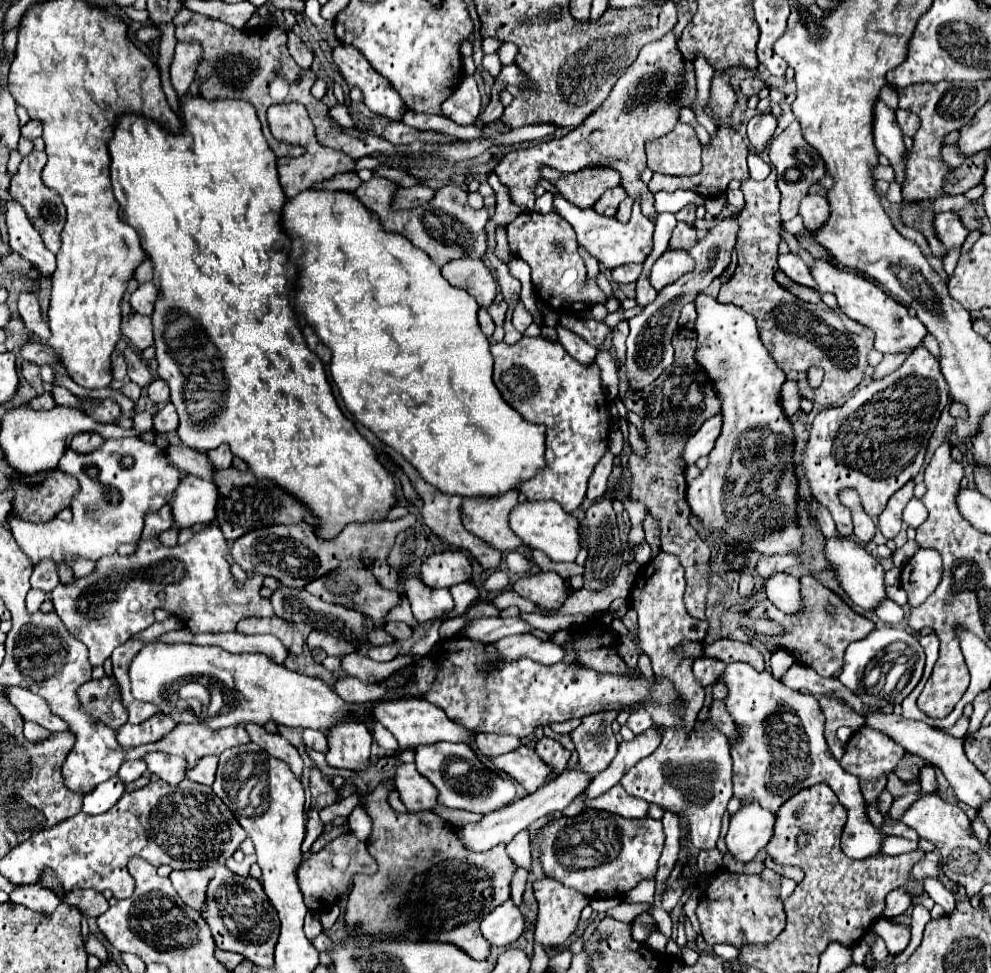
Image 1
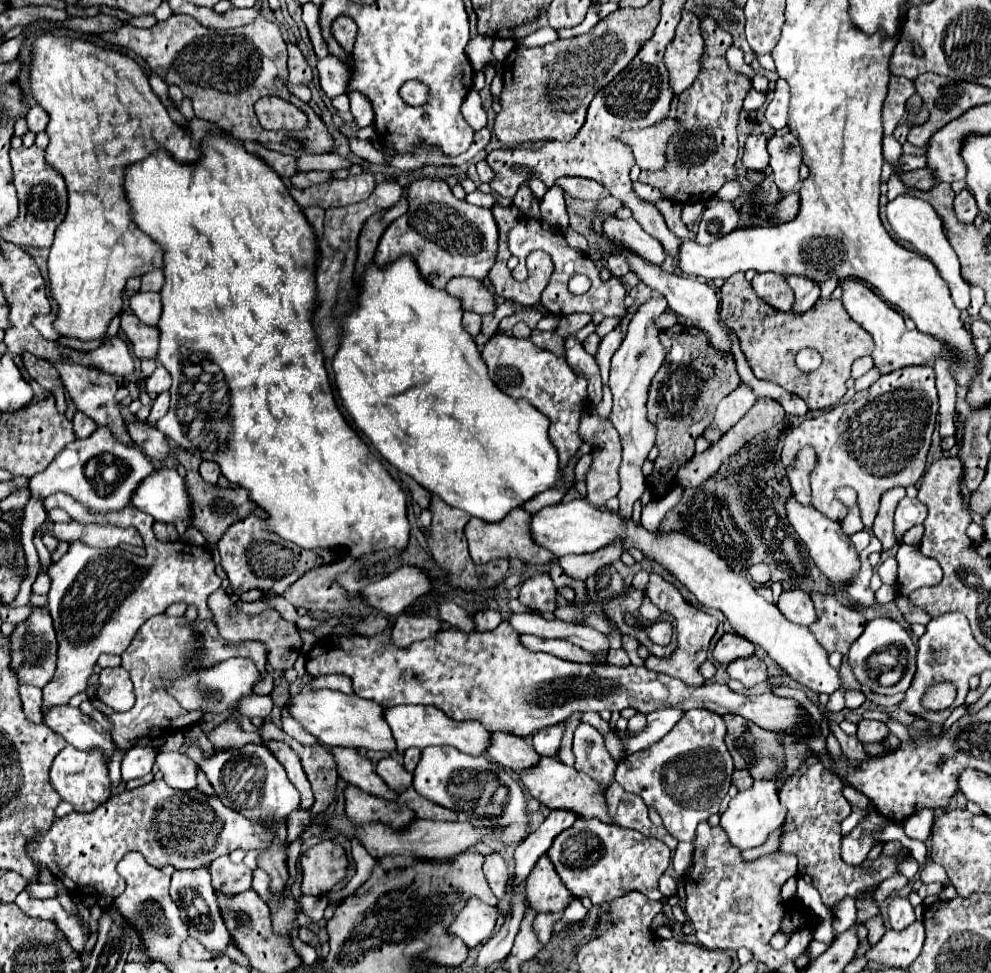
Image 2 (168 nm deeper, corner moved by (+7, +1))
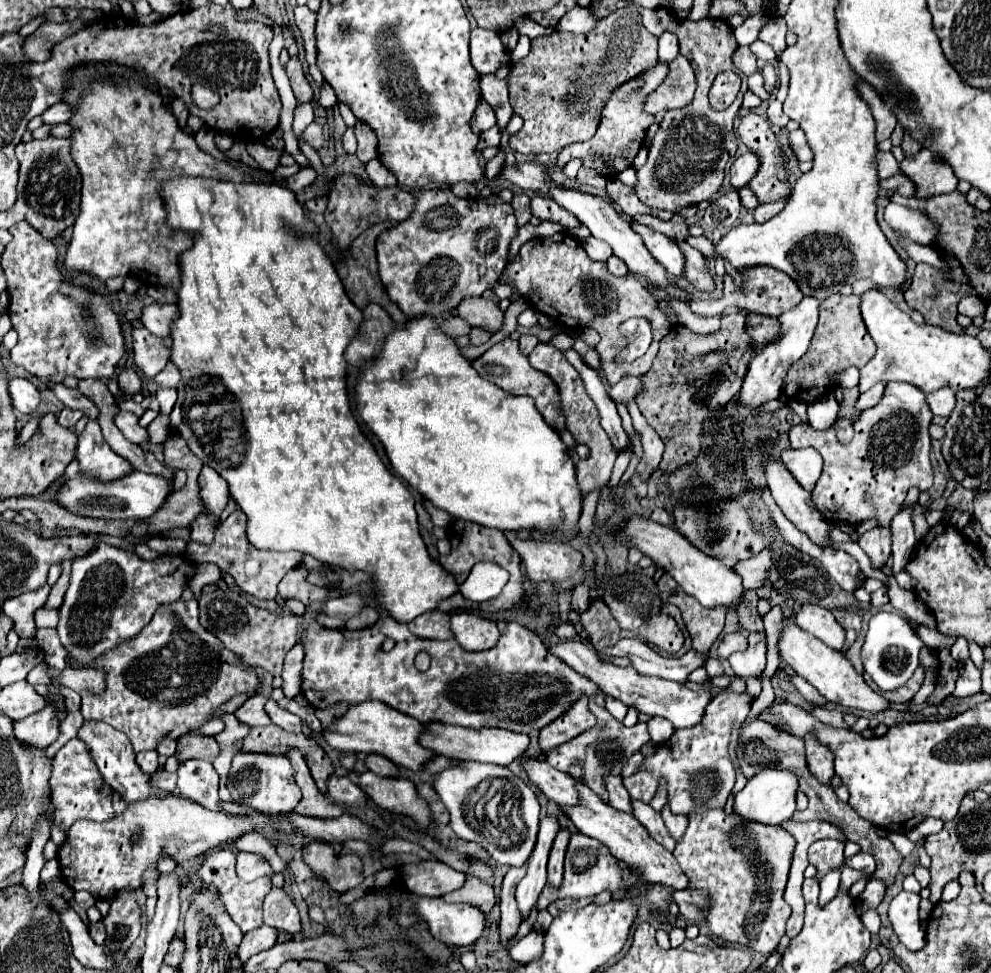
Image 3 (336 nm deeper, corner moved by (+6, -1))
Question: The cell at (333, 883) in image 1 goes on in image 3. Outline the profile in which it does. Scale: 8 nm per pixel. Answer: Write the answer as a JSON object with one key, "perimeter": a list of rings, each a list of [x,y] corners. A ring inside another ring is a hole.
{"perimeter":[[[309,841],[303,847],[303,861],[317,879],[337,893],[355,889],[365,879],[361,859],[355,853],[335,855],[333,847],[325,841]]]}

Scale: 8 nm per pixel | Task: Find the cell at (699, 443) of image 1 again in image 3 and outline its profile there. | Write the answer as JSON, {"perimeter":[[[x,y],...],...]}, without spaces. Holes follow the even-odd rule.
{"perimeter":[[[803,297],[803,301],[789,309],[787,313],[783,313],[779,317],[781,323],[781,333],[777,337],[777,341],[769,343],[759,355],[755,355],[749,363],[749,371],[745,375],[743,387],[739,391],[739,405],[747,407],[747,409],[755,409],[765,401],[777,399],[781,395],[781,387],[783,387],[783,377],[789,369],[789,365],[797,359],[803,357],[803,353],[809,347],[809,341],[813,337],[815,325],[817,325],[817,313],[819,313],[819,301],[815,297]]]}

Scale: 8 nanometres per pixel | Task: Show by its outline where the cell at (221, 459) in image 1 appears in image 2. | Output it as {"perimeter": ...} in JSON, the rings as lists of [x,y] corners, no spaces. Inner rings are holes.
{"perimeter":[[[202,461],[202,465],[200,465],[200,475],[202,475],[202,479],[204,479],[206,483],[216,485],[216,481],[218,481],[218,477],[220,477],[220,469],[218,469],[218,465],[216,465],[214,461]]]}

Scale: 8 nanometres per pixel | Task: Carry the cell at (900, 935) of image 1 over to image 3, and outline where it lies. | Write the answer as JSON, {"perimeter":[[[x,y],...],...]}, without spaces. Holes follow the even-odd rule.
{"perimeter":[[[901,891],[889,905],[891,927],[909,951],[919,951],[925,945],[925,931],[919,923],[919,899],[919,893]]]}

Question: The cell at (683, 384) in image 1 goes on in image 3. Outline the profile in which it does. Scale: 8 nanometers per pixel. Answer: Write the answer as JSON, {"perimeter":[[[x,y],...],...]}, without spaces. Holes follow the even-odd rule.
{"perimeter":[[[745,313],[723,315],[721,329],[709,335],[699,335],[677,325],[659,341],[659,353],[653,359],[651,369],[641,377],[643,393],[637,397],[637,405],[647,423],[659,433],[665,443],[665,453],[659,469],[671,473],[687,463],[693,463],[703,451],[703,423],[719,411],[711,405],[717,387],[723,385],[737,389],[745,377],[749,359],[753,355],[751,339],[745,333]]]}

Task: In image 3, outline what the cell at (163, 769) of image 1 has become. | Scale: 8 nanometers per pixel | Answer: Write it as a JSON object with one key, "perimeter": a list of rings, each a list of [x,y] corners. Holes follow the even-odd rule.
{"perimeter":[[[199,759],[179,761],[177,791],[183,797],[187,797],[211,811],[219,811],[217,789],[219,789],[219,775],[211,763],[199,761]]]}

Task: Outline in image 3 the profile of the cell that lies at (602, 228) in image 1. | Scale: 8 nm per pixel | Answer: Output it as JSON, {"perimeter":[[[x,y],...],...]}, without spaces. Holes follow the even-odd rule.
{"perimeter":[[[631,223],[631,229],[635,233],[639,233],[643,237],[645,247],[649,249],[649,253],[671,273],[671,275],[681,275],[683,273],[683,253],[679,251],[679,247],[663,233],[657,233],[645,225],[639,223]]]}

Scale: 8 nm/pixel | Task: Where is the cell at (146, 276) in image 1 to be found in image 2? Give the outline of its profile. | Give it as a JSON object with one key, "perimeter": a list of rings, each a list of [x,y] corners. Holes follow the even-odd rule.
{"perimeter":[[[154,269],[142,277],[140,291],[156,291],[158,293],[162,289],[162,285],[164,285],[164,273],[162,273],[162,269]]]}

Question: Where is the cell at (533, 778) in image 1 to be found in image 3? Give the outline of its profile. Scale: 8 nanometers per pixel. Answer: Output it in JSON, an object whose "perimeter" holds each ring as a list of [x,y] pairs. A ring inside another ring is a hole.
{"perimeter":[[[575,779],[575,787],[579,789],[579,803],[571,805],[571,807],[561,807],[561,811],[573,821],[573,825],[581,833],[585,833],[585,835],[589,835],[593,839],[599,839],[603,845],[609,847],[609,851],[617,859],[623,859],[645,881],[649,881],[649,883],[663,883],[663,885],[669,885],[673,889],[685,889],[687,887],[687,883],[689,883],[687,875],[681,871],[681,867],[675,861],[675,857],[669,851],[665,851],[665,847],[661,843],[651,839],[647,829],[641,823],[637,823],[631,813],[615,811],[615,807],[605,803],[585,783],[577,783],[577,779]]]}

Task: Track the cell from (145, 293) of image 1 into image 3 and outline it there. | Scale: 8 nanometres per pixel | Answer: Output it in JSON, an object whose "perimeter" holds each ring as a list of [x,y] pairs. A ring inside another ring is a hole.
{"perimeter":[[[151,303],[141,311],[141,323],[157,337],[169,337],[169,323],[177,317],[175,303]]]}

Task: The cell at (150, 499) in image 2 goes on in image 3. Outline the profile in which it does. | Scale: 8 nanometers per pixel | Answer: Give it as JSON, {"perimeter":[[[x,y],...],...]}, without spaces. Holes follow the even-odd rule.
{"perimeter":[[[133,471],[131,475],[127,475],[121,481],[115,483],[97,483],[93,479],[89,479],[87,475],[79,473],[75,479],[67,481],[55,501],[59,505],[63,505],[65,509],[69,509],[71,513],[83,515],[83,517],[109,517],[109,519],[149,519],[151,515],[155,515],[155,511],[159,507],[163,507],[163,503],[167,501],[167,497],[173,491],[173,483],[169,479],[165,479],[163,475],[149,475],[149,473],[141,473],[141,471]]]}

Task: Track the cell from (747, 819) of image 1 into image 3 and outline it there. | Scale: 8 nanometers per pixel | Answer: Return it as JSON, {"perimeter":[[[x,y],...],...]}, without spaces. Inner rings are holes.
{"perimeter":[[[763,769],[747,785],[735,795],[733,813],[745,821],[755,821],[763,825],[779,825],[795,813],[795,793],[797,793],[797,777],[791,771],[781,769]]]}

